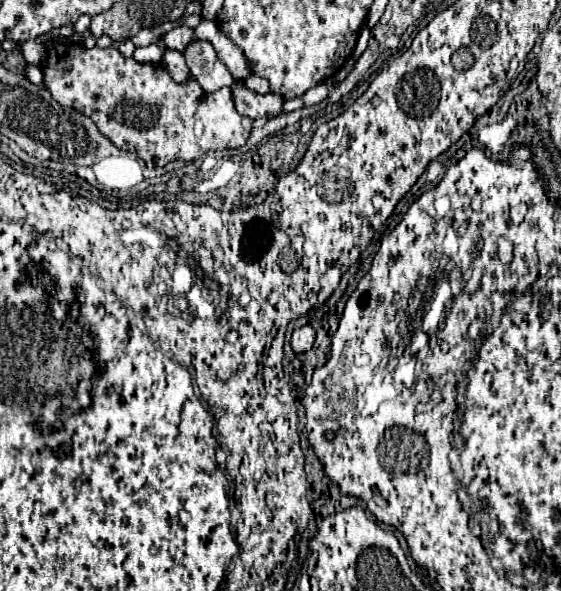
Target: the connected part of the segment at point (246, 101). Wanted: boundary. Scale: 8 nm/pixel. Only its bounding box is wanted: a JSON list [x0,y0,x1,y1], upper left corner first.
[232,81,282,119]

